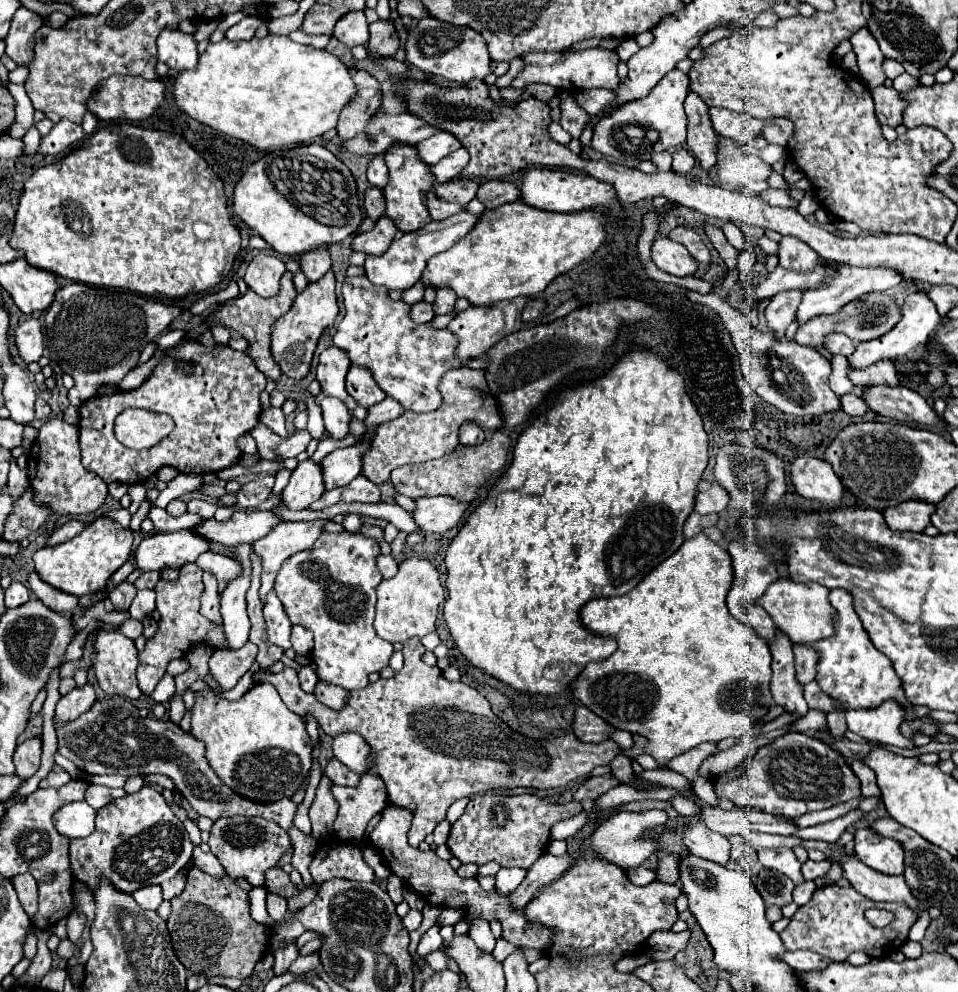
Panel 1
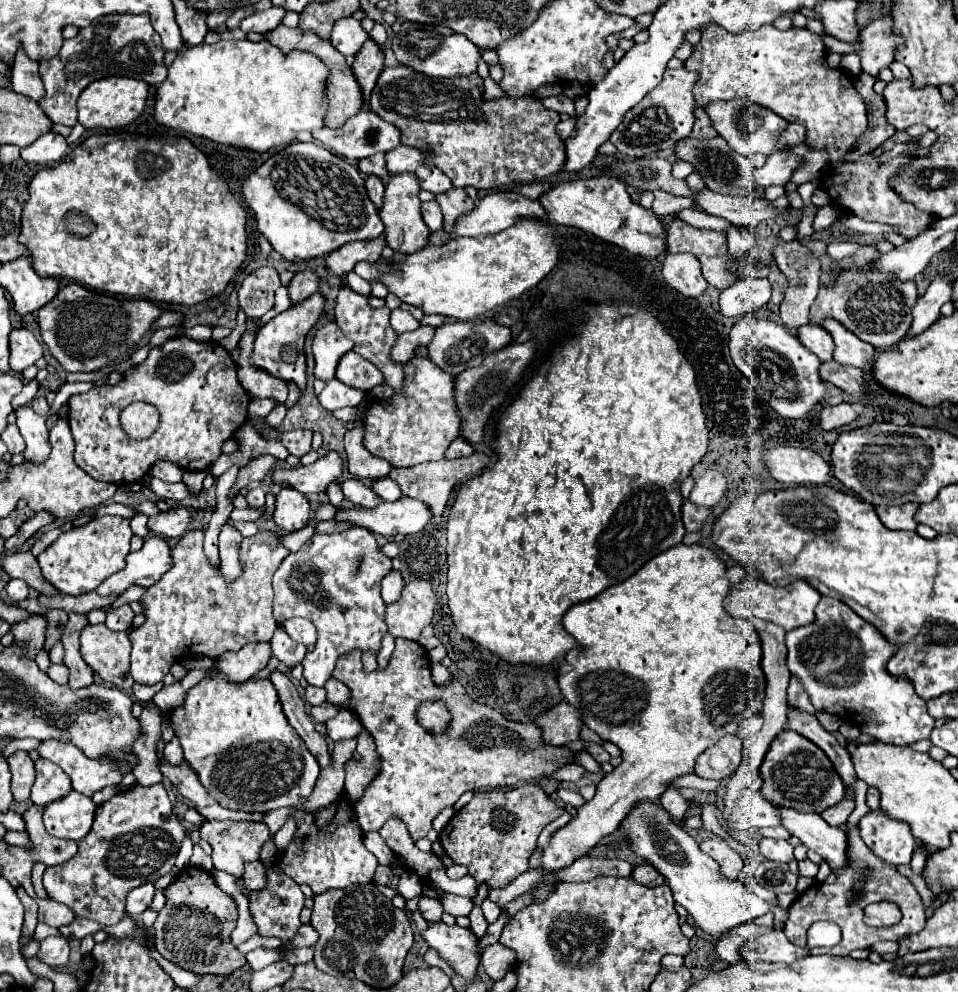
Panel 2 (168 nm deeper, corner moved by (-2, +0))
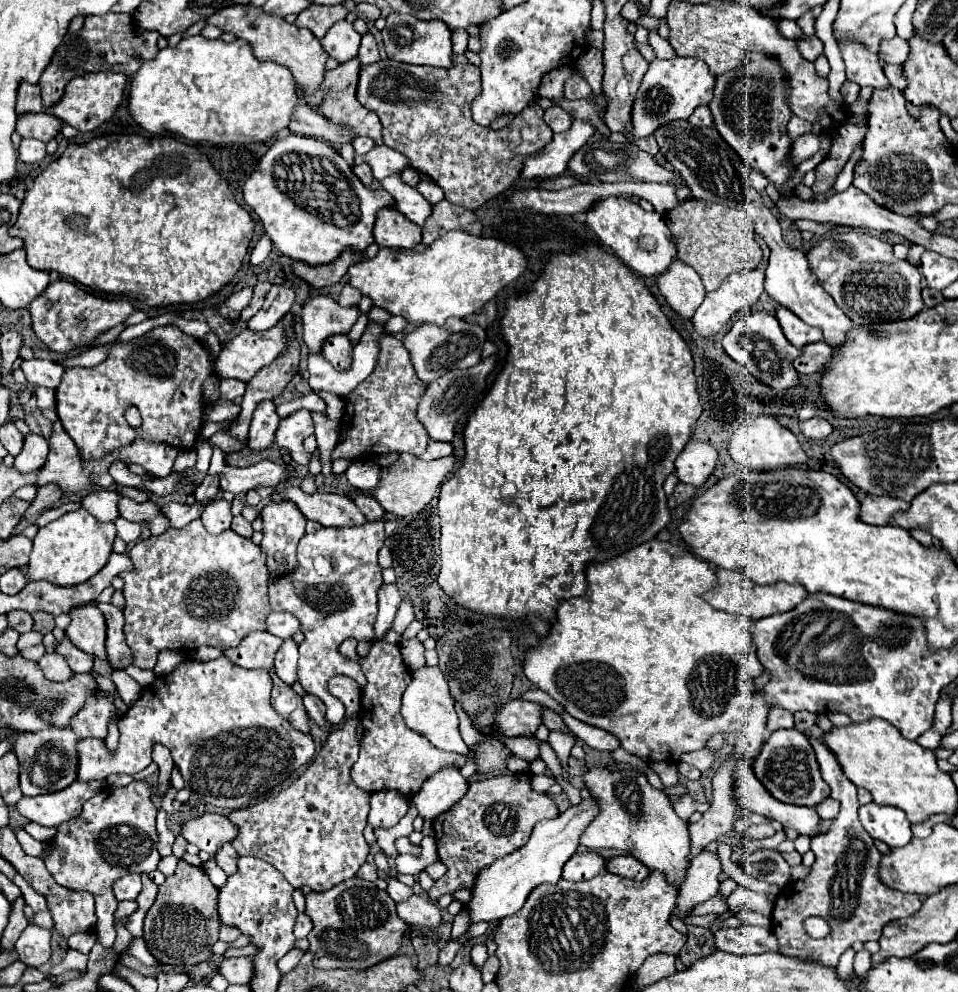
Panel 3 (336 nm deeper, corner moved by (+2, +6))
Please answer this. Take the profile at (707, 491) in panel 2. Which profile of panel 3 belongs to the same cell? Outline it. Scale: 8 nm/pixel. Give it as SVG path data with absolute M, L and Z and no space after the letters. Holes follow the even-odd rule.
M689 439L689 445L679 453L675 461L675 473L679 481L693 487L701 487L717 465L717 451L713 445L699 439Z

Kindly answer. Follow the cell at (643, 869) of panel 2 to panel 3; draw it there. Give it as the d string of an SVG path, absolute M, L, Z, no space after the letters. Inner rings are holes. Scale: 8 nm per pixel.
M619 855L619 857L607 859L607 871L635 881L643 881L649 875L649 869L643 863L635 861L635 857L631 855Z

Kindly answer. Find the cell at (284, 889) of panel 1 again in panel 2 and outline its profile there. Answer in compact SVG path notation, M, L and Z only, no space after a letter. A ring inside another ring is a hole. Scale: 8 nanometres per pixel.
M253 861L253 863L247 863L245 865L245 875L243 875L243 881L249 889L255 889L259 891L261 887L267 885L267 869L263 867L261 861Z

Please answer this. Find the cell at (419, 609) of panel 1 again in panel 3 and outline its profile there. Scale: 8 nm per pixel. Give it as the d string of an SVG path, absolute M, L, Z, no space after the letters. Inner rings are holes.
M403 601L401 607L399 607L399 611L397 611L397 617L395 617L395 621L393 621L393 631L401 635L401 633L405 631L405 627L407 627L413 619L415 619L415 615L413 615L413 605L407 603L407 601Z

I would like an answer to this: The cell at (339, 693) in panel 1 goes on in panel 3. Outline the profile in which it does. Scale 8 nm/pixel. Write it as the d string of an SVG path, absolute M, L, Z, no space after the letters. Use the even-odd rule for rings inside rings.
M335 675L329 679L329 691L345 705L346 713L343 722L335 729L343 726L343 723L357 714L361 708L359 686L356 681L346 675Z

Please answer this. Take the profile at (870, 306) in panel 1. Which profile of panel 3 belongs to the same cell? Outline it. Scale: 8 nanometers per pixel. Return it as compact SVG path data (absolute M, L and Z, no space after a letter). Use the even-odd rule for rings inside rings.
M847 231L821 239L807 251L807 259L819 285L857 325L899 321L913 317L923 309L919 269L897 259L887 241L881 241L869 233Z

